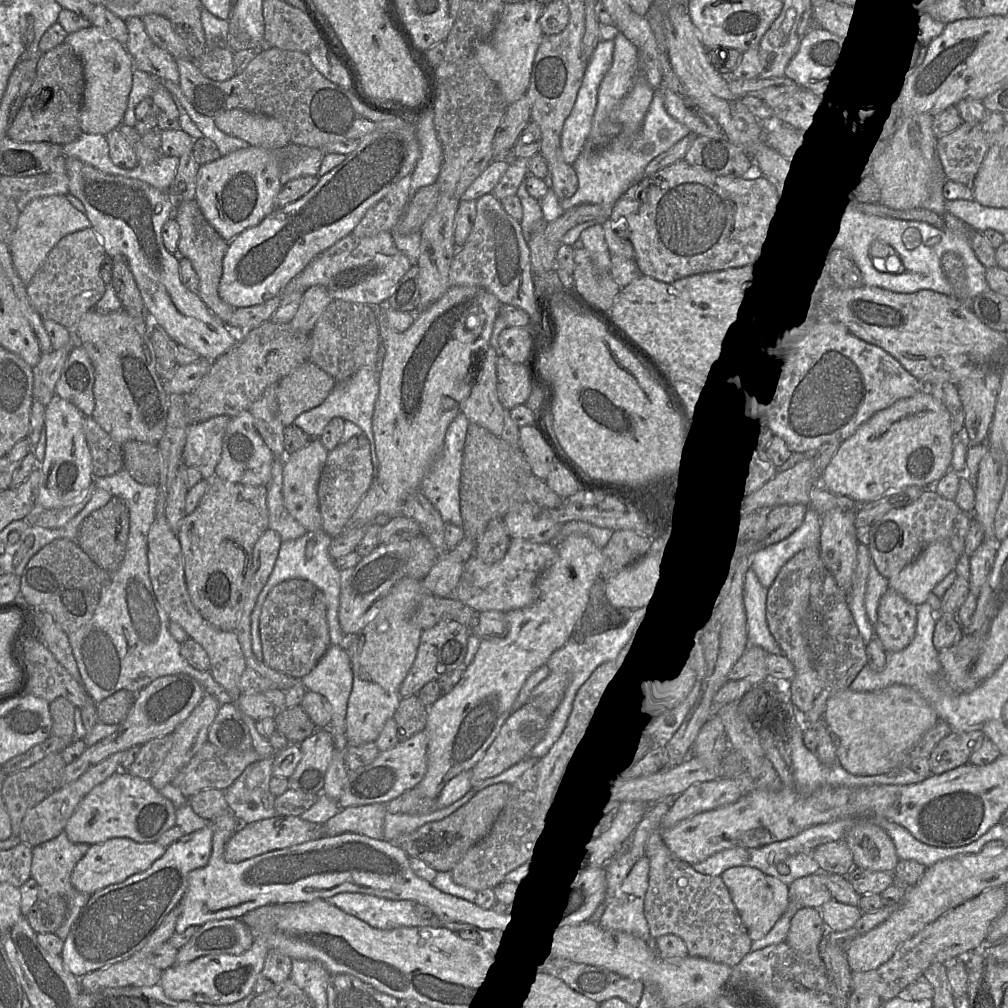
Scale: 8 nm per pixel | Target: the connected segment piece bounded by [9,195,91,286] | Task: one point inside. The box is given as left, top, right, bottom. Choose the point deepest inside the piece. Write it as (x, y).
(45, 221)

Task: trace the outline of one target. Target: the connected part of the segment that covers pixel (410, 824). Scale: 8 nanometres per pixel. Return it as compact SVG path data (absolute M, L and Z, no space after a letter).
M473 789L468 791L462 798L453 804L423 815L392 814L387 811L384 819L384 839L395 840L401 834L412 832L426 823L439 821L454 813L470 800L474 793Z

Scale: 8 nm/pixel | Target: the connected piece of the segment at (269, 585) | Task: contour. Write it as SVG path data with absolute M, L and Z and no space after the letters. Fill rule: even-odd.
M322 529L314 531L306 531L306 533L297 539L282 541L278 556L273 567L273 570L261 590L256 604L251 613L251 641L252 650L258 660L262 660L262 644L259 633L259 618L261 614L262 605L271 591L277 584L294 578L301 578L312 582L324 594L327 606L327 624L329 629L330 641L332 645L345 645L346 636L342 632L338 619L339 596L340 596L340 570L335 566L334 559L329 554L329 546L332 538ZM313 540L315 545L313 547L312 557L306 555L306 544L308 541Z

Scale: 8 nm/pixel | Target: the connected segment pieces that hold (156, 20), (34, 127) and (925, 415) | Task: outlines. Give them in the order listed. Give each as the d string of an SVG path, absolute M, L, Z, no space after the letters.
M152 13L141 19L154 44L166 50L174 59L191 59L185 41L176 33L167 18Z
M65 42L41 55L36 77L28 94L13 119L7 137L16 142L48 142L65 145L75 141L82 133L79 114L85 88L81 59Z
M927 389L875 413L839 447L815 485L868 503L908 486L932 487L950 470L953 451L950 415Z

